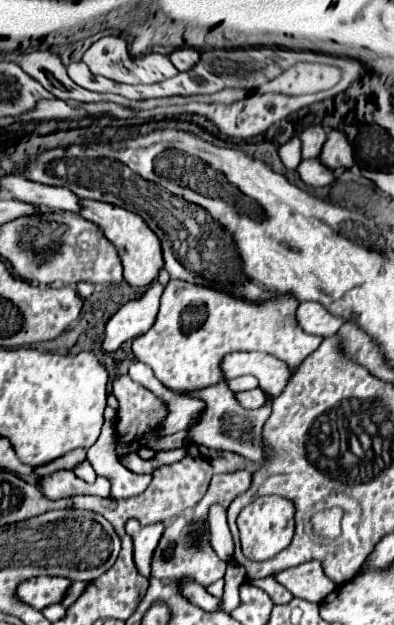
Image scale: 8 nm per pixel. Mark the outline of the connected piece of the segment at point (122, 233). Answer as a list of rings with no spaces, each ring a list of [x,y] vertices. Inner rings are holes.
[[[82,201],[82,211],[80,215],[96,225],[100,225],[100,229],[104,231],[104,235],[114,243],[114,247],[120,253],[122,265],[124,265],[124,279],[136,287],[136,289],[144,289],[146,285],[150,285],[156,277],[160,267],[164,265],[162,261],[162,249],[160,249],[160,241],[154,235],[154,231],[142,221],[142,217],[138,217],[136,213],[130,213],[122,207],[110,205],[110,203],[102,203],[102,201]]]

